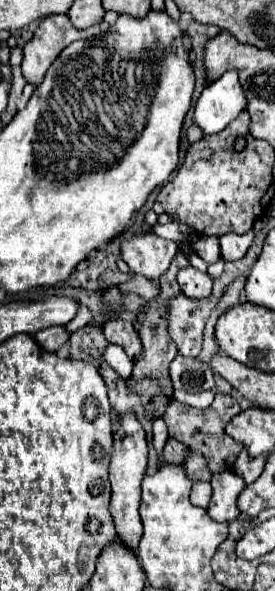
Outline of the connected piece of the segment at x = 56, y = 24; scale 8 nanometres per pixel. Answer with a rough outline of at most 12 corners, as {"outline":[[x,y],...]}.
{"outline":[[47,16],[23,46],[23,76],[41,84],[59,52],[85,38],[67,16]]}

